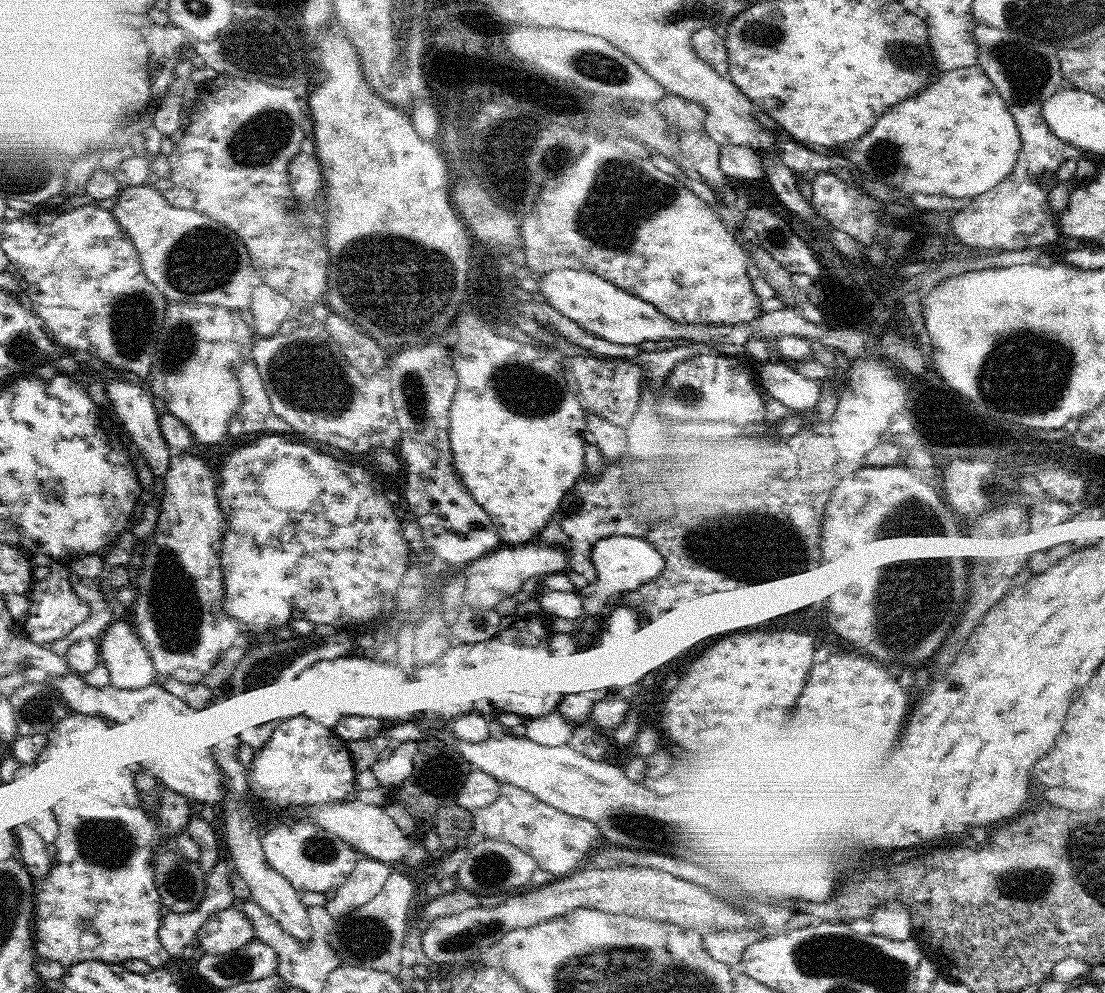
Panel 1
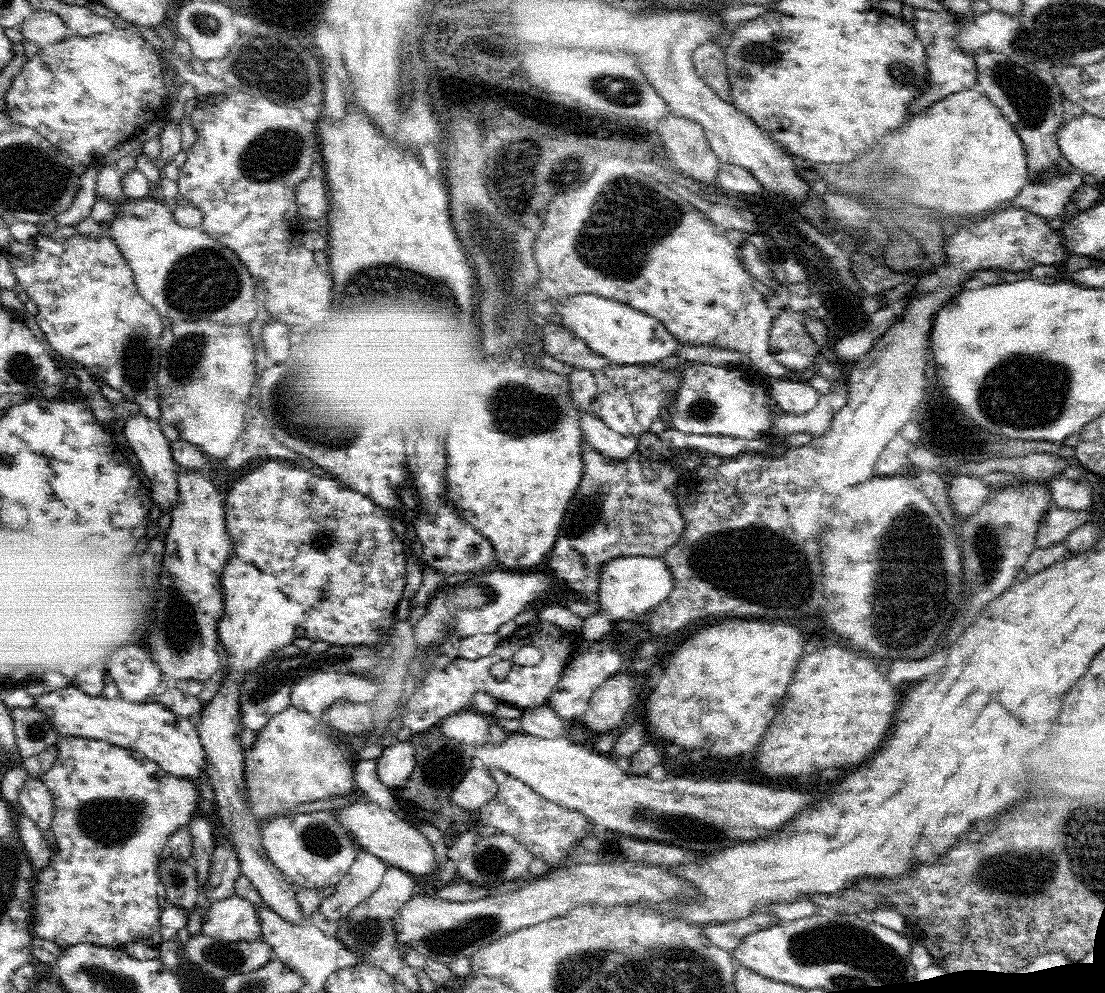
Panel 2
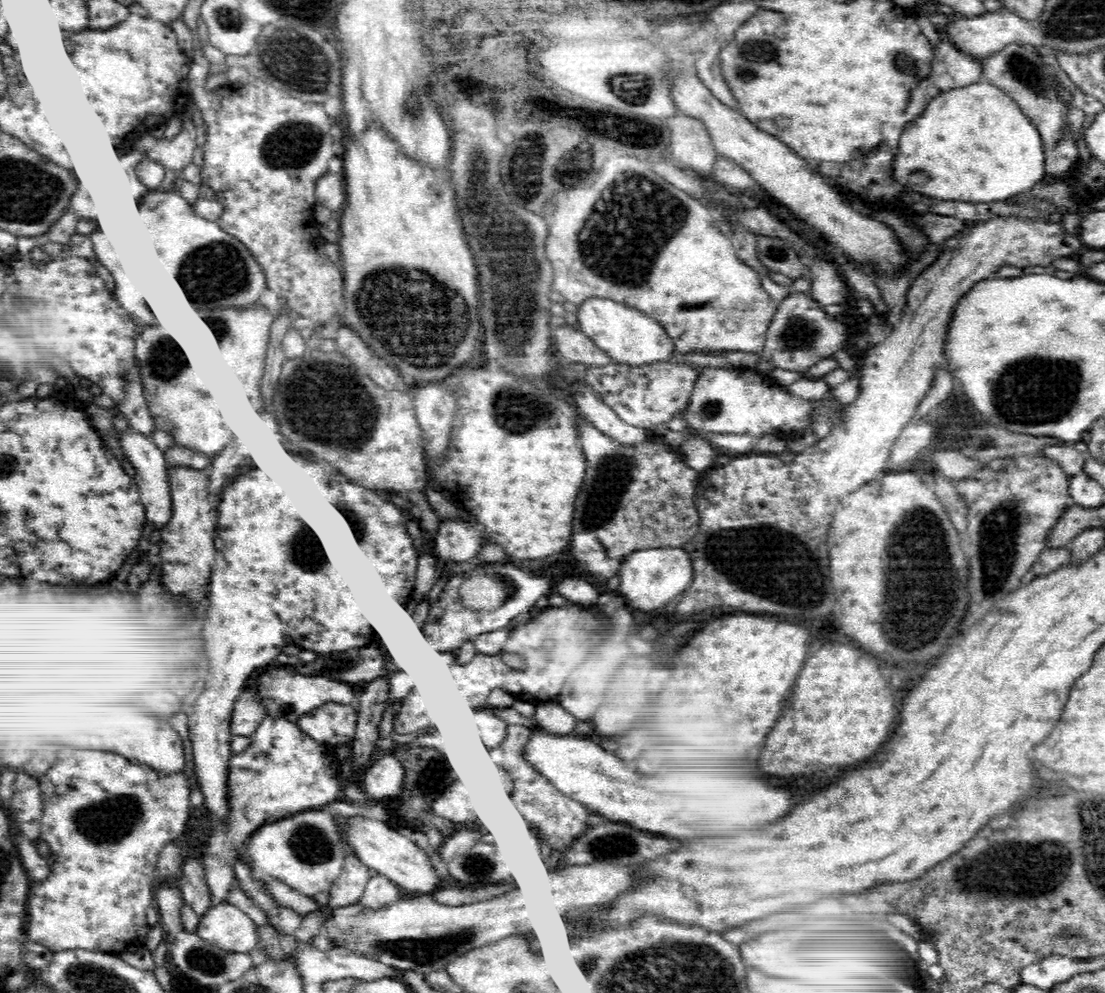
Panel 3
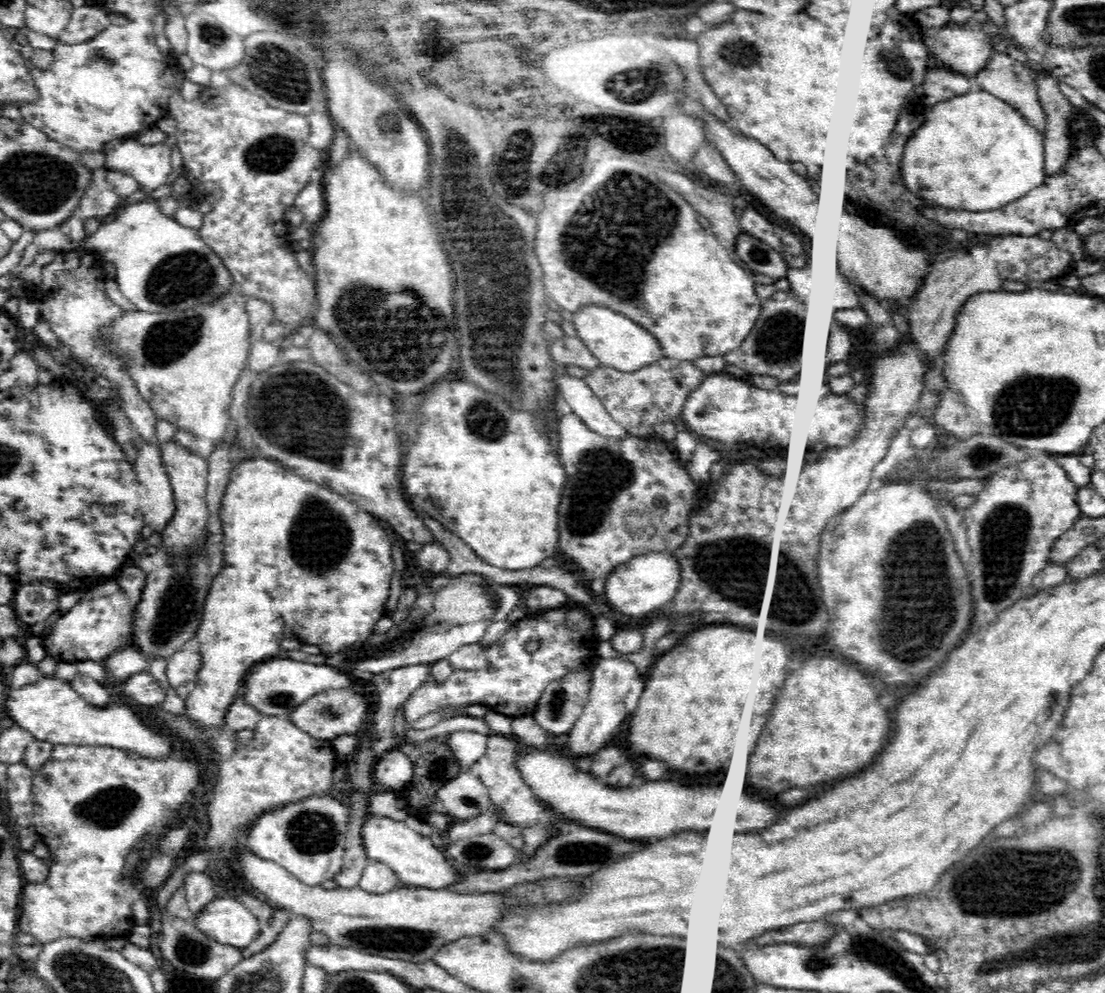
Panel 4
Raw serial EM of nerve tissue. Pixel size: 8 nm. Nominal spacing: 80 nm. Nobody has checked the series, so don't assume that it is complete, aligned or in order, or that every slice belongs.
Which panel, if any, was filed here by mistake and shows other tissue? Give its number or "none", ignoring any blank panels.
none

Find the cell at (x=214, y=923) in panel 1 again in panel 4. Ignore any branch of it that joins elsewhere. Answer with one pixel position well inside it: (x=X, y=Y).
(x=228, y=922)

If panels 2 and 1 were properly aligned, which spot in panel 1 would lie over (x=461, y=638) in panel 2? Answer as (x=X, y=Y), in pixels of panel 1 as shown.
(x=457, y=621)

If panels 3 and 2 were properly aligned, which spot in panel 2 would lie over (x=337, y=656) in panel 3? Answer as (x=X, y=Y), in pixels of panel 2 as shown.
(x=350, y=649)

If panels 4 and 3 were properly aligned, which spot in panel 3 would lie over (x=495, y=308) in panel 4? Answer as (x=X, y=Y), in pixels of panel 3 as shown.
(x=514, y=306)

